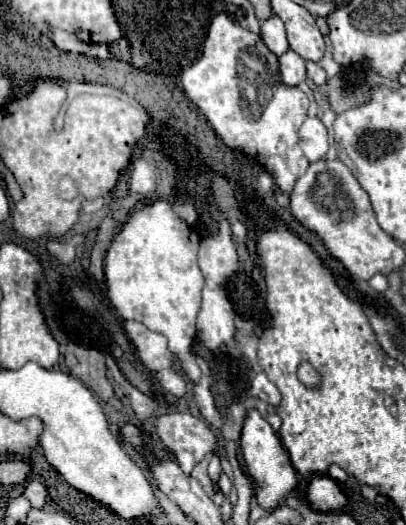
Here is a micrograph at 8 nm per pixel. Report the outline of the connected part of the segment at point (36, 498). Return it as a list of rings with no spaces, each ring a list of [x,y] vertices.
[[[28,479],[28,483],[26,483],[26,489],[24,489],[24,493],[22,493],[28,501],[30,501],[30,505],[34,507],[34,509],[42,509],[42,505],[44,505],[44,501],[46,501],[46,495],[48,495],[48,491],[46,491],[46,487],[38,481],[38,479]]]

